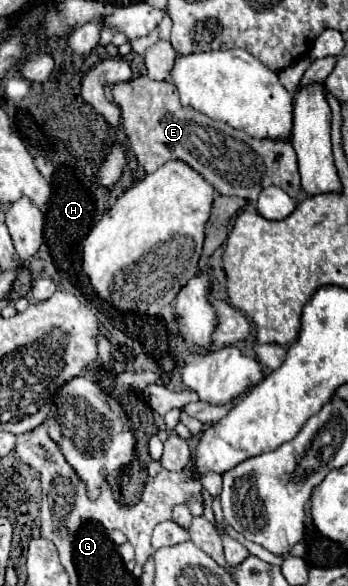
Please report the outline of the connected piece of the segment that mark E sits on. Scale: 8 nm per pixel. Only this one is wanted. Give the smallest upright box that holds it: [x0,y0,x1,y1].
[112,75,300,201]

